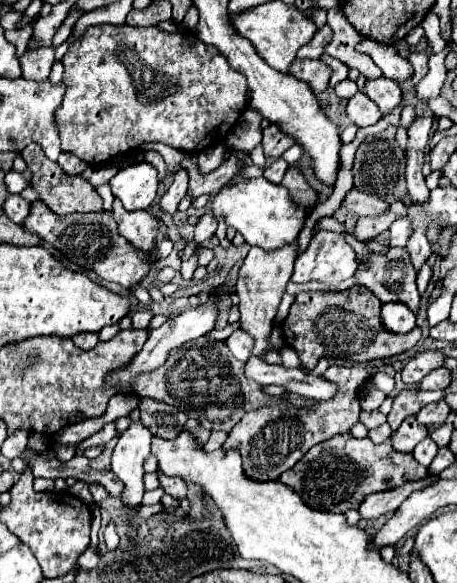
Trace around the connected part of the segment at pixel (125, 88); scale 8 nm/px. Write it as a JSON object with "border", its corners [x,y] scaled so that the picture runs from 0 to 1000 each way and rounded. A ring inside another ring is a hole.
{"border":[[[212,41],[190,48],[190,55],[147,86],[147,93],[138,96],[138,113],[142,113],[142,127],[138,127],[138,144],[147,148],[142,168],[138,168],[138,182],[125,189],[120,202],[129,209],[129,233],[133,233],[133,257],[142,261],[160,261],[164,268],[173,268],[177,274],[195,278],[195,281],[221,281],[234,278],[239,271],[247,271],[252,264],[269,264],[282,257],[300,257],[304,247],[313,244],[357,244],[365,250],[379,250],[387,257],[405,257],[405,261],[435,261],[453,250],[466,250],[475,244],[484,244],[497,230],[497,223],[510,220],[510,213],[523,206],[523,199],[536,192],[536,130],[505,120],[497,103],[479,93],[479,86],[470,86],[470,79],[444,75],[435,65],[427,65],[422,55],[405,51],[392,45],[387,55],[361,55],[352,48],[287,48],[278,41],[265,45],[247,45],[247,41]]]}

